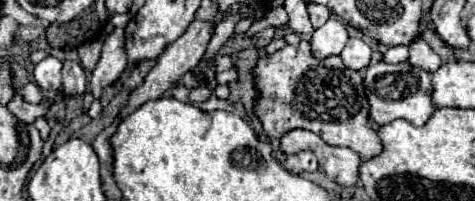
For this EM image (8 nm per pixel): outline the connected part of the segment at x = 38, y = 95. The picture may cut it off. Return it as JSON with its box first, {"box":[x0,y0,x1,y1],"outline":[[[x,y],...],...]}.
{"box":[18,83,44,105],"outline":[[[28,83],[22,91],[18,91],[22,97],[26,97],[26,101],[28,103],[34,103],[34,105],[38,105],[38,103],[42,103],[44,101],[44,95],[42,95],[42,91],[38,89],[38,85],[36,83]]]}

